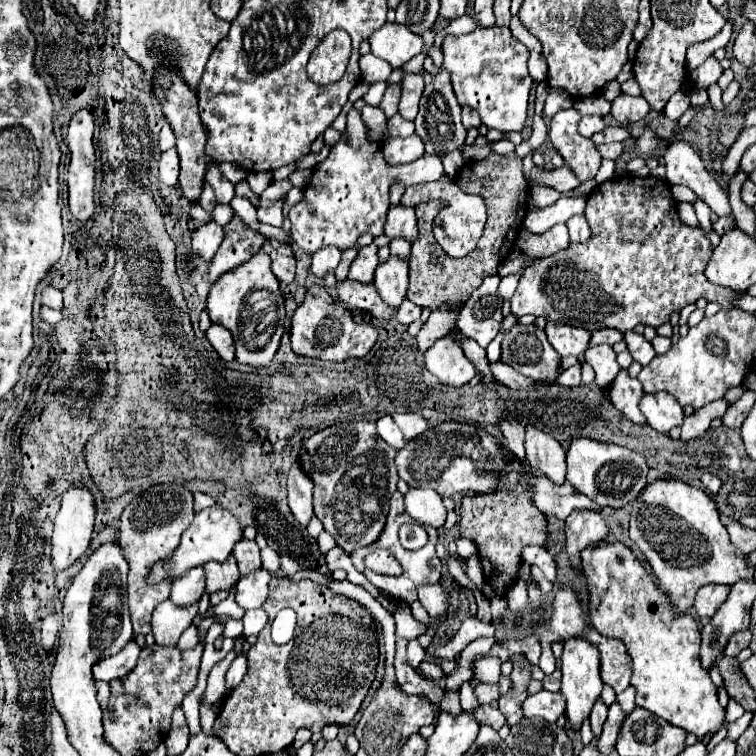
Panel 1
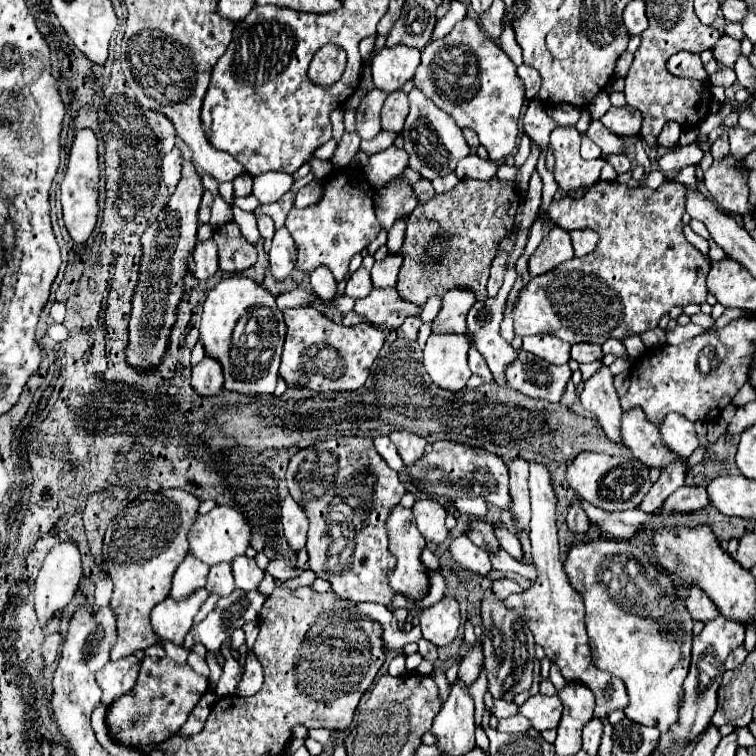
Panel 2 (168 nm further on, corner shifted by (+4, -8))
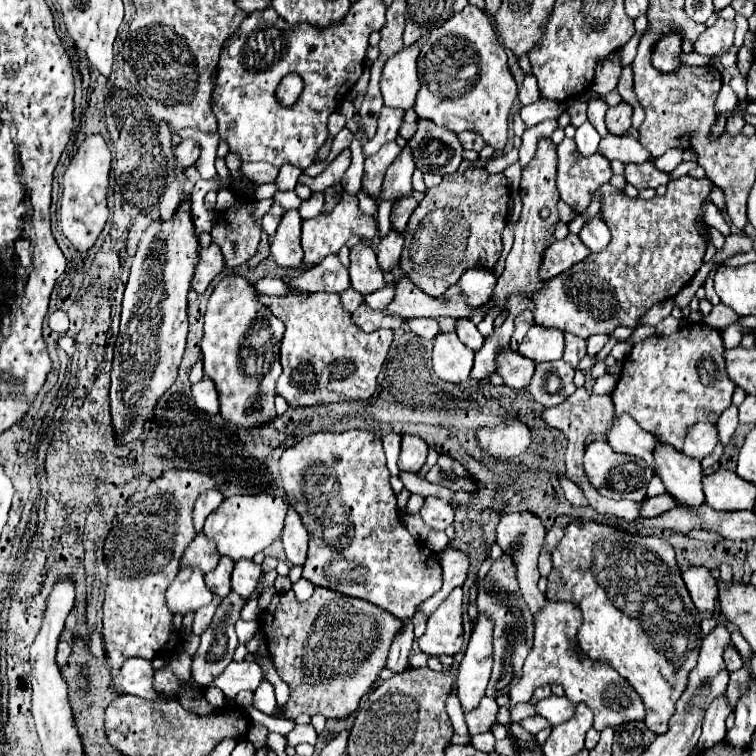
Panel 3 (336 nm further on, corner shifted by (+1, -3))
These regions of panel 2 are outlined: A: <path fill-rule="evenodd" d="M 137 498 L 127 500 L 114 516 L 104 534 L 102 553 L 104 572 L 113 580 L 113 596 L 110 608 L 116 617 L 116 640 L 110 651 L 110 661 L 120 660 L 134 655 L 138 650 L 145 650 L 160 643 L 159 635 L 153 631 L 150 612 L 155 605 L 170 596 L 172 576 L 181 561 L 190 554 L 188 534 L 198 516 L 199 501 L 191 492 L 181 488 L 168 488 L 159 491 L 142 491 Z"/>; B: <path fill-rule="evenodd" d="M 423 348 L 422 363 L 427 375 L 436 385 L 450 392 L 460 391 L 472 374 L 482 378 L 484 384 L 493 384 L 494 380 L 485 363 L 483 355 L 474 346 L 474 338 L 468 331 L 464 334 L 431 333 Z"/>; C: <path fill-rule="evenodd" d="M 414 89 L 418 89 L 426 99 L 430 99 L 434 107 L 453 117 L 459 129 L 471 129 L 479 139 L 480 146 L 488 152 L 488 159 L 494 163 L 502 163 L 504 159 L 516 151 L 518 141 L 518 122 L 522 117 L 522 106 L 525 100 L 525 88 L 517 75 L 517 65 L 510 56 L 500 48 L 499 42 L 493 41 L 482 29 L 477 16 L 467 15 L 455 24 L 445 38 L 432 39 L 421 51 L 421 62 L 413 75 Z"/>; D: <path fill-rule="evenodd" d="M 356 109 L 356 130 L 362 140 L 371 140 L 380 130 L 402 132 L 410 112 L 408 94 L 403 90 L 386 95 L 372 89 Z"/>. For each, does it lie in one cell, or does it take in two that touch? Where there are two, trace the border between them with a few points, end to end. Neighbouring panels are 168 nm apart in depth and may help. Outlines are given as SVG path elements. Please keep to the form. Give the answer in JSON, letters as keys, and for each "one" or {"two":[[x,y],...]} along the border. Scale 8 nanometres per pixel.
{"A":"one","B":{"two":[[464,335],[468,342],[467,363],[472,373]]},"C":"one","D":{"two":[[386,95],[379,112],[380,127],[382,129]]}}

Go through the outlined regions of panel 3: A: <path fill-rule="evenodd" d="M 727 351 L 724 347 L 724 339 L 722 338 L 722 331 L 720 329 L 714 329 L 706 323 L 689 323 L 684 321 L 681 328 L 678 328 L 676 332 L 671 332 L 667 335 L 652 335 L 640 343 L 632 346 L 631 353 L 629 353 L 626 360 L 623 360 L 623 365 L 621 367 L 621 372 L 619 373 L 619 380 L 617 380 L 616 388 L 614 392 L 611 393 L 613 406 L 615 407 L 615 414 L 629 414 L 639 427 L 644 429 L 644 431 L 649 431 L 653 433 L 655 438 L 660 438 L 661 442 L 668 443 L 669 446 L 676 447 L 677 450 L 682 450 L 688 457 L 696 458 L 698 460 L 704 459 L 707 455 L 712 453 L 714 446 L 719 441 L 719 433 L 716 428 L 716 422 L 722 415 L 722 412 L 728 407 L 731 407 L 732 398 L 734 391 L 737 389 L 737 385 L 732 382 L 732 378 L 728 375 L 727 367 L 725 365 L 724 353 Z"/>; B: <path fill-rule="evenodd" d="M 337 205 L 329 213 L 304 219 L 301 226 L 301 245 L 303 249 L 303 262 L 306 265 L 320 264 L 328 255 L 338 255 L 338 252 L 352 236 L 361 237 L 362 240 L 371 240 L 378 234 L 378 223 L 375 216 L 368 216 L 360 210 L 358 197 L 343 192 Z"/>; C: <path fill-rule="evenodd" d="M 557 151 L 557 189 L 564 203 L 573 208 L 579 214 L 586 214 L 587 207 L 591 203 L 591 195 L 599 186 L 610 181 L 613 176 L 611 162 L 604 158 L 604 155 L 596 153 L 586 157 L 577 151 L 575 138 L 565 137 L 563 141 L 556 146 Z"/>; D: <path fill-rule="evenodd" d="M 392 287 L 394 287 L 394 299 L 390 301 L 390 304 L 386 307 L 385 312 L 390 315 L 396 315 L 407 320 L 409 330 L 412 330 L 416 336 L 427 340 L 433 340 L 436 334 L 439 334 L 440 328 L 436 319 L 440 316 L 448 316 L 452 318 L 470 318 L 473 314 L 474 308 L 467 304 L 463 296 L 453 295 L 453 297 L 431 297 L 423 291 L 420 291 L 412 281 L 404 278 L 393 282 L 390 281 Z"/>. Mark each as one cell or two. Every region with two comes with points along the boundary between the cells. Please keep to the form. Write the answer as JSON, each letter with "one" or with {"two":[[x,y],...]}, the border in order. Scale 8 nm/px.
{"A":{"two":[[714,424],[708,421],[701,421],[691,425],[686,430],[681,449]]},"B":"one","C":"one","D":{"two":[[406,319],[413,317],[432,317],[435,319]]}}

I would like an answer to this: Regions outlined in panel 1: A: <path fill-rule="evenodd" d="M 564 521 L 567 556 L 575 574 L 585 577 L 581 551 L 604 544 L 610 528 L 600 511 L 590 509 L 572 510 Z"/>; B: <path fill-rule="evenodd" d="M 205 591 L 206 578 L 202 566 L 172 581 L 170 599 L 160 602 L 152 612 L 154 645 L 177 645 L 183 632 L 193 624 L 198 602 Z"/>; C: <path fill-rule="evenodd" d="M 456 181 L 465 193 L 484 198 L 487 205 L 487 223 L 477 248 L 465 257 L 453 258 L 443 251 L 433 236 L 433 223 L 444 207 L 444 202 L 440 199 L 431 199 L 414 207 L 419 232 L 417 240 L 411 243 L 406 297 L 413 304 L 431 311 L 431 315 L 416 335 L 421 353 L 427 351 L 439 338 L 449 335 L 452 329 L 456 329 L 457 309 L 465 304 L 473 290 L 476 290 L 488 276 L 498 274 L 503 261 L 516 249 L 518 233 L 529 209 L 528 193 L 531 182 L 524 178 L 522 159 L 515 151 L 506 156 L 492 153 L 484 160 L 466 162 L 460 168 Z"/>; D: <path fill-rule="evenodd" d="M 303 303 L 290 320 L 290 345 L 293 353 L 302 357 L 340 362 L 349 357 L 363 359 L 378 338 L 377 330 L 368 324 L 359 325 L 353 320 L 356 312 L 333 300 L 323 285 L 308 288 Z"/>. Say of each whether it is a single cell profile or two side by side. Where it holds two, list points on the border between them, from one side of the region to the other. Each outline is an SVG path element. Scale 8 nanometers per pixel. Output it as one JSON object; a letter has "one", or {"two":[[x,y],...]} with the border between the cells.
{"A":"one","B":{"two":[[170,598],[175,604],[181,606],[197,604]]},"C":{"two":[[456,310],[447,304],[442,304],[431,311]]},"D":"one"}

